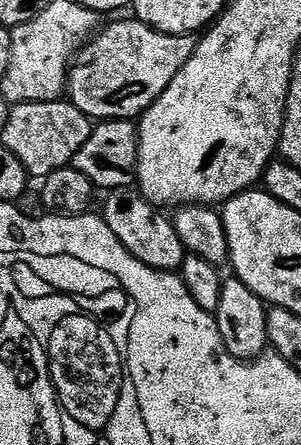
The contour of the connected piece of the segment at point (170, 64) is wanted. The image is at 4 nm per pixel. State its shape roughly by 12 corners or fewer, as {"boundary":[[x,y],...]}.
{"boundary":[[136,18],[76,54],[68,99],[94,122],[140,117],[198,37]]}

